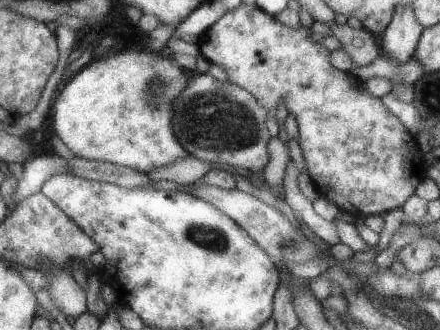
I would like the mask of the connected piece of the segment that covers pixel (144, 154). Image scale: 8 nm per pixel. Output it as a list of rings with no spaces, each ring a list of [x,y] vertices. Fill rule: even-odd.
[[[126,48],[117,53],[113,53],[112,55],[104,56],[104,59],[90,61],[78,72],[65,80],[56,90],[56,96],[52,105],[52,123],[50,123],[51,129],[55,135],[61,139],[62,143],[68,147],[73,155],[78,158],[94,160],[96,162],[108,162],[109,164],[116,164],[117,166],[126,166],[145,174],[152,168],[157,168],[161,165],[166,165],[171,161],[182,159],[183,157],[186,157],[186,154],[188,154],[182,147],[181,143],[176,139],[176,135],[170,127],[171,101],[174,99],[175,95],[178,95],[179,91],[182,91],[182,88],[193,78],[195,73],[195,71],[188,71],[178,66],[167,52],[153,54],[140,48]]]

